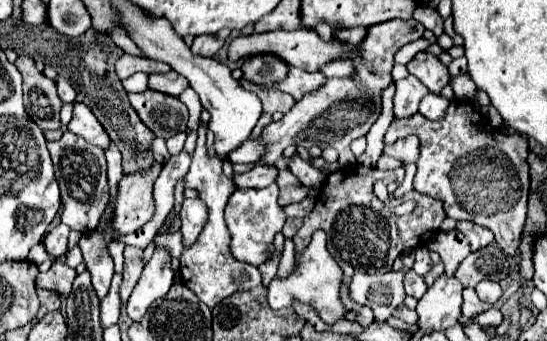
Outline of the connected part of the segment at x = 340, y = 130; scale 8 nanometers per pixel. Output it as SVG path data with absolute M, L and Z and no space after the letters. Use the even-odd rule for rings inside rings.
M392 19L368 27L364 41L358 45L358 57L352 57L356 75L342 79L328 79L322 87L306 93L300 101L296 101L294 107L278 123L270 123L266 127L268 133L264 133L264 137L272 141L272 153L268 153L264 161L274 163L288 145L302 145L306 149L314 145L326 149L330 145L340 153L340 167L354 165L356 159L350 151L350 143L358 137L364 137L370 131L372 123L380 117L382 89L392 83L392 67L396 51L406 43L420 39L422 33L424 25L414 19L408 21Z

